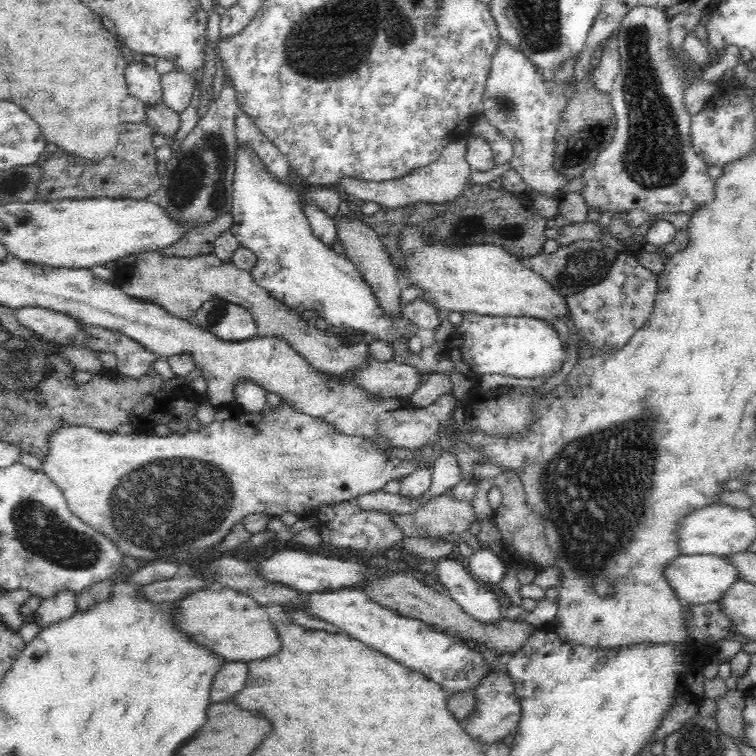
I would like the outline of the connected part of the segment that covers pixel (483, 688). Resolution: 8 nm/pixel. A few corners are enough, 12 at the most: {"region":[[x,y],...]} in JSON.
{"region":[[507,671],[476,686],[463,723],[484,745],[515,736],[521,706]]}

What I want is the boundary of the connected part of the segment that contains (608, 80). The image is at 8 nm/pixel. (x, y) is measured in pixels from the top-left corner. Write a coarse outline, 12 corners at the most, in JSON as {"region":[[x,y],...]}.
{"region":[[615,35],[593,72],[596,89],[610,94],[620,70]]}

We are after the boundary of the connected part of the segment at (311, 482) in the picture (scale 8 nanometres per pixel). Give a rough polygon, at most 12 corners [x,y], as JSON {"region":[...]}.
{"region":[[280,402],[42,461],[123,556],[218,545],[432,467]]}

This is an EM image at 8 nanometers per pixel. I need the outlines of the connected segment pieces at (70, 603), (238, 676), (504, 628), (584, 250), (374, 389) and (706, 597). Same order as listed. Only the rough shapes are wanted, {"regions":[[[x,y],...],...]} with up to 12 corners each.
{"regions":[[[66,589],[41,599],[40,628],[78,611],[77,592]],[[228,661],[216,674],[212,702],[244,690],[248,661]],[[411,573],[366,582],[374,602],[500,657],[536,629],[484,623]],[[577,240],[530,267],[560,296],[600,284],[619,252]],[[372,362],[351,378],[371,394],[408,399],[422,387],[420,369]],[[683,554],[667,577],[682,602],[722,600],[739,579],[735,562]]]}

